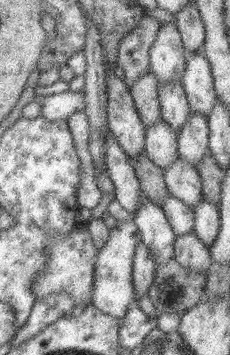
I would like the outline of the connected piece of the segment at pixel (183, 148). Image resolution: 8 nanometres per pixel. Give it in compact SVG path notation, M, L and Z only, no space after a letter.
M191 112L178 135L178 156L196 166L209 153L210 133L208 117L199 112Z

